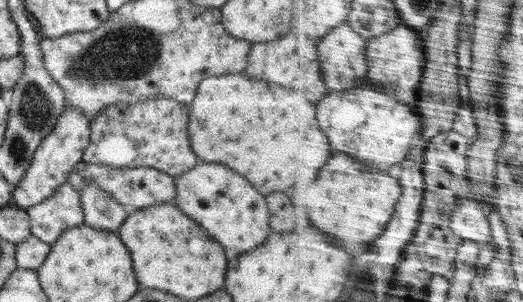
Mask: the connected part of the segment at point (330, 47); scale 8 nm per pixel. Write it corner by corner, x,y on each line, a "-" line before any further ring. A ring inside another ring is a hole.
348,21
336,27
319,43
321,65
324,69
324,82
331,92
343,92
347,89
362,87
369,79
367,41

